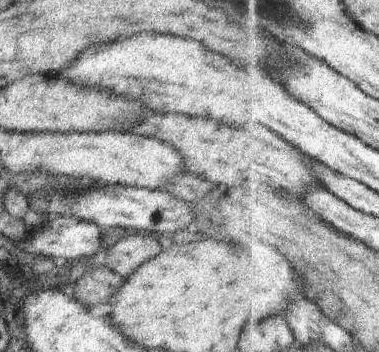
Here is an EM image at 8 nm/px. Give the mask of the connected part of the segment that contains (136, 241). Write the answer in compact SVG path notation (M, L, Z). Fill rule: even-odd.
M129 235L112 247L103 249L103 263L125 279L161 251L163 249L160 240L157 241L149 235Z

